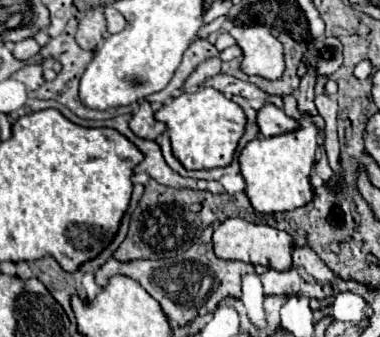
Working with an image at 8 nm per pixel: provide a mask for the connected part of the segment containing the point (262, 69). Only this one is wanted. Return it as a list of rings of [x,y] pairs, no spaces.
[[[265,25],[233,27],[229,35],[243,51],[241,71],[245,75],[261,75],[265,79],[281,79],[285,71],[283,45],[275,37],[273,29]]]

